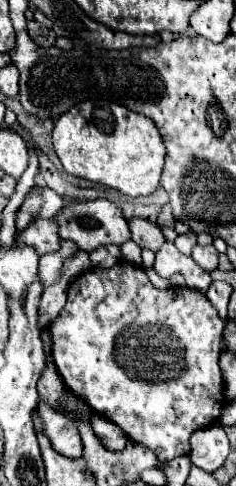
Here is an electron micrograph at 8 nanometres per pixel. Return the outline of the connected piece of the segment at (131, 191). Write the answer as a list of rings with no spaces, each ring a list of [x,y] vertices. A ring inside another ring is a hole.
[[[81,101],[59,117],[53,129],[53,147],[69,175],[113,187],[129,197],[151,195],[159,187],[165,145],[157,125],[123,105],[109,101]]]

